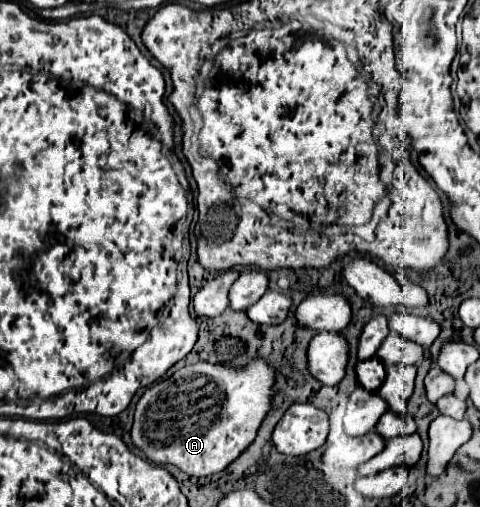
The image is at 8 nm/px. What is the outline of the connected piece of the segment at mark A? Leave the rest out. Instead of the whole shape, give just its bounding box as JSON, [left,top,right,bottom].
[132,356,276,476]

